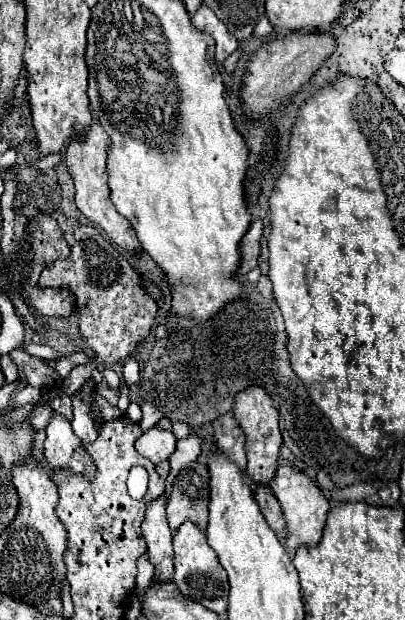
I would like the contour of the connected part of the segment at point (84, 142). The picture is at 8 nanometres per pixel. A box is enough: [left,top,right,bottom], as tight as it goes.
[65,120,143,254]

